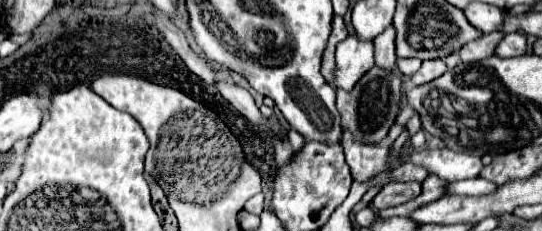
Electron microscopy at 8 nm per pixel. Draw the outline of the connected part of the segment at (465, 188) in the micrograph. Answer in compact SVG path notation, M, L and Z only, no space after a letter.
M470 178L470 180L460 180L452 182L446 186L446 196L448 194L464 194L464 196L484 196L496 190L496 184L484 180L484 178Z

